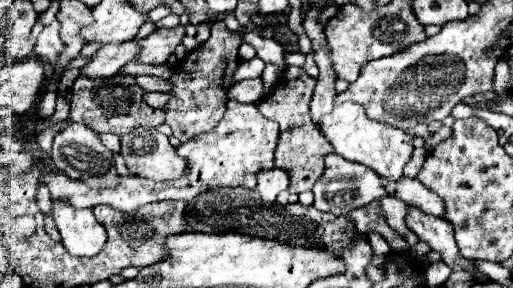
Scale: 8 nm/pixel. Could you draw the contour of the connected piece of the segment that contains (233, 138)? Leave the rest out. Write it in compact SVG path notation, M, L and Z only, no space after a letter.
M237 100L227 102L227 112L221 118L219 126L209 134L199 134L189 142L183 142L177 148L177 154L185 158L189 168L177 180L169 182L153 182L141 180L133 176L119 176L119 184L115 188L89 188L81 184L81 180L69 180L65 174L47 172L41 182L45 182L51 190L51 198L65 198L77 208L93 208L97 204L109 204L121 212L133 212L145 204L159 200L183 200L189 202L195 196L209 192L213 188L255 188L255 174L259 170L273 168L273 152L277 146L279 126L273 120L265 120L265 116L255 108L255 104L241 104Z

